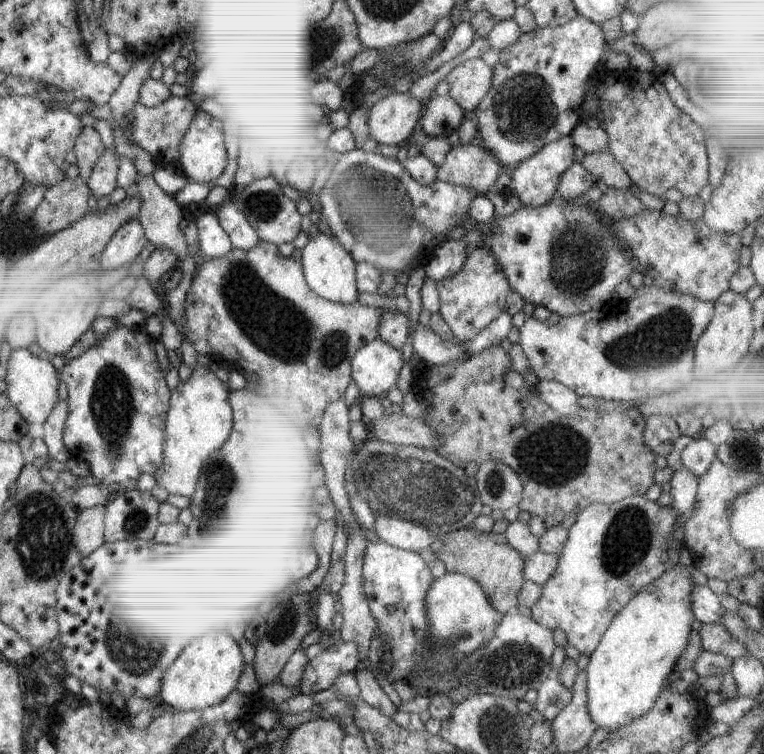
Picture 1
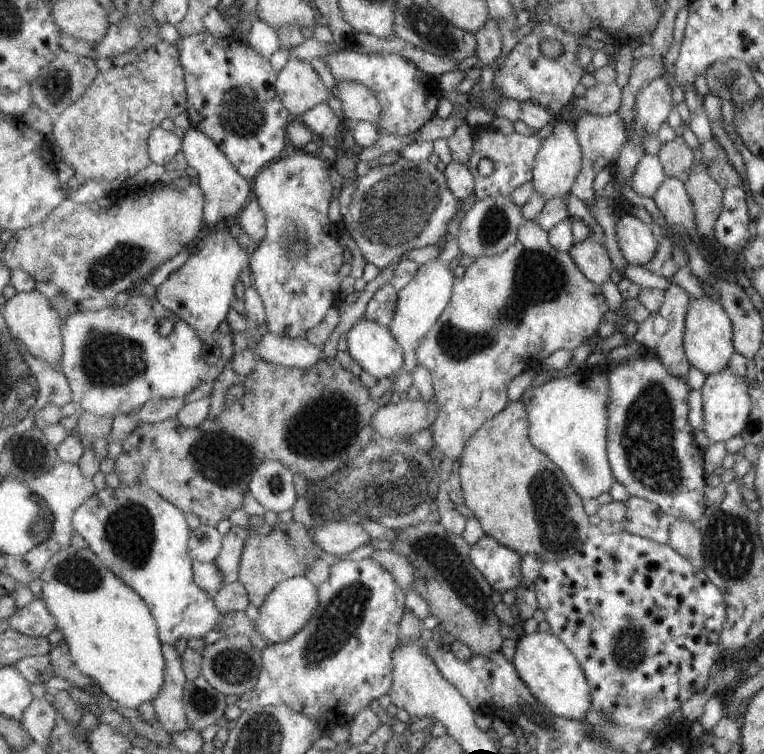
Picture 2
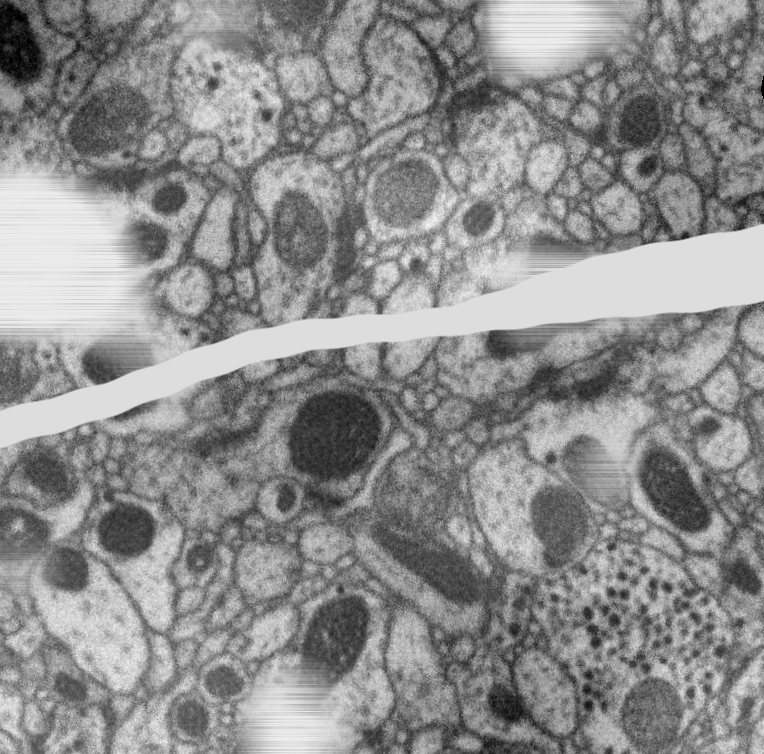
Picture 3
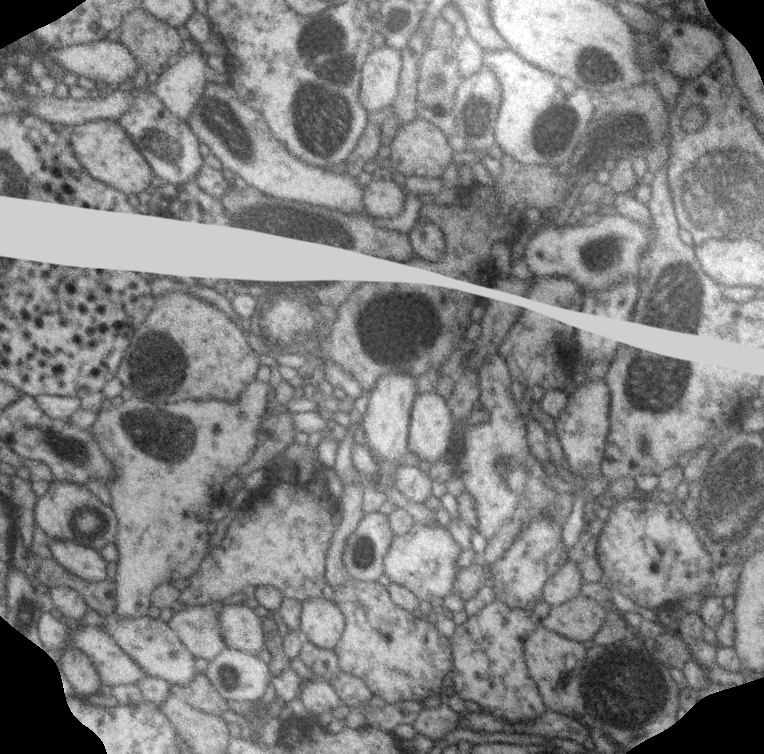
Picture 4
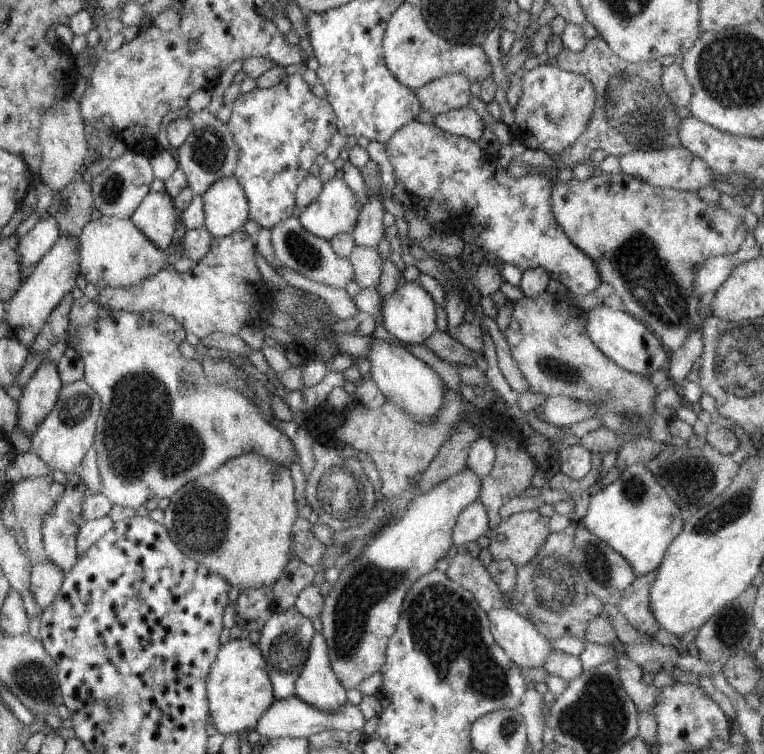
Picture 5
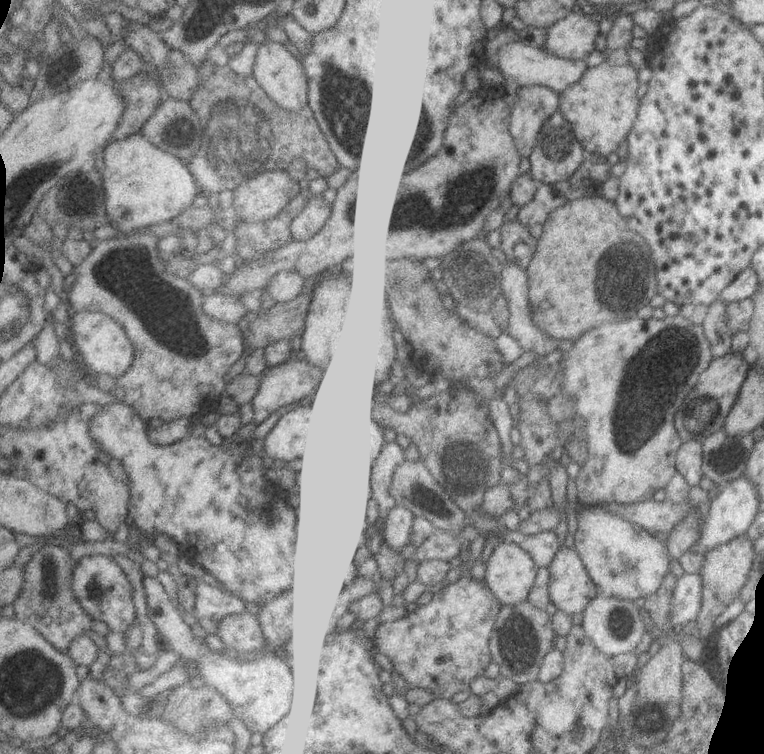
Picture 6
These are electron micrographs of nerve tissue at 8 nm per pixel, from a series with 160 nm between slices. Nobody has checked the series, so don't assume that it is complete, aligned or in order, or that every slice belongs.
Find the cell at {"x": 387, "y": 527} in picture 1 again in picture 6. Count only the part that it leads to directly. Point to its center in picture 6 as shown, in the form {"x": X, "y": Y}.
{"x": 309, "y": 223}

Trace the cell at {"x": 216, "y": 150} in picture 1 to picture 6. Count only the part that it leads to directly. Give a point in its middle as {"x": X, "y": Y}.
{"x": 512, "y": 573}

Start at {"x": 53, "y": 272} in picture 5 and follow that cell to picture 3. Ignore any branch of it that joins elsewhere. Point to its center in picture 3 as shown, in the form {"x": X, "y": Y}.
{"x": 677, "y": 194}

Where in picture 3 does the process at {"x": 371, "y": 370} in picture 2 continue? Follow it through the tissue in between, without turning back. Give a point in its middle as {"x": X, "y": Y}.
{"x": 363, "y": 352}

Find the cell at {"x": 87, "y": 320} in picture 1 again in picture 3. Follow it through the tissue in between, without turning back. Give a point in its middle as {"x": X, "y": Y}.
{"x": 721, "y": 391}

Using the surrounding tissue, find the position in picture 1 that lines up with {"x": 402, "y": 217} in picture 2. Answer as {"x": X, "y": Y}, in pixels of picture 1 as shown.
{"x": 361, "y": 217}

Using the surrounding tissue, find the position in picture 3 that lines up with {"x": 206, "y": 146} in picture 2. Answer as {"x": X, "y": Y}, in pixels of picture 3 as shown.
{"x": 204, "y": 137}

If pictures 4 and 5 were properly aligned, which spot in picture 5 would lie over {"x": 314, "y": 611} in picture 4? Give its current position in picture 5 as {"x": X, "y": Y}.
{"x": 217, "y": 211}

